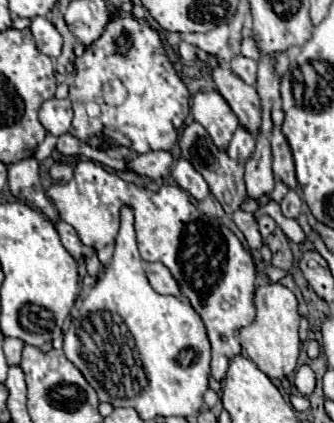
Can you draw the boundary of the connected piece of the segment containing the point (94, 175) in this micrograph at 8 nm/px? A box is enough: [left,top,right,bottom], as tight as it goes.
[45,161,255,383]

